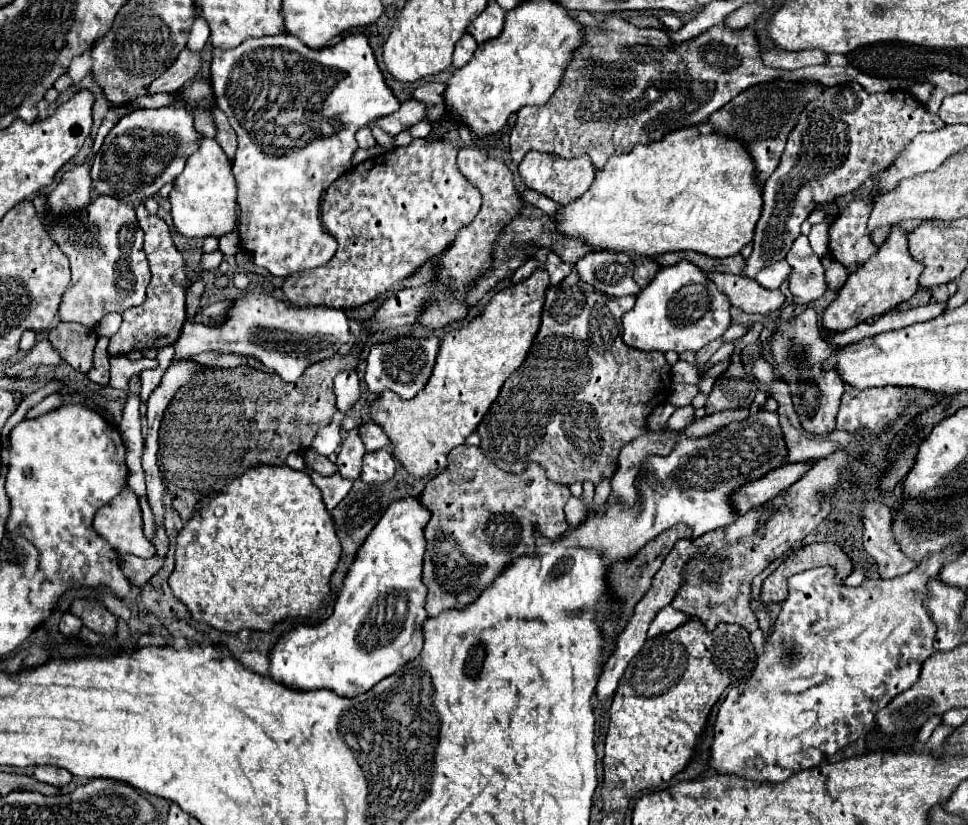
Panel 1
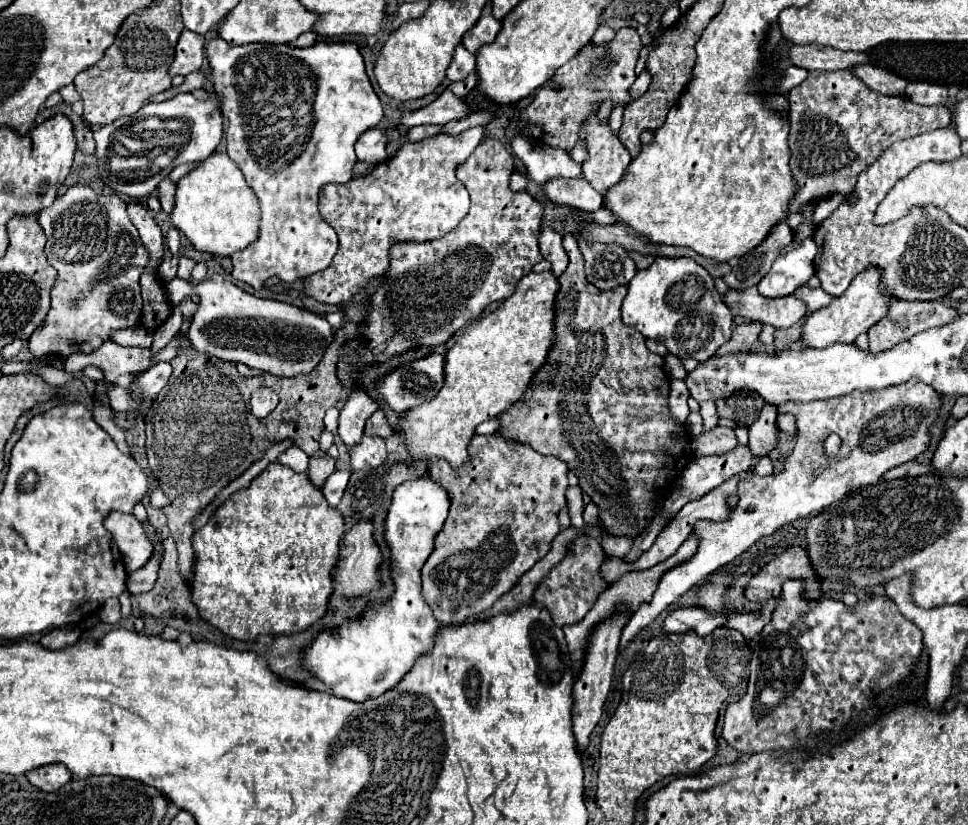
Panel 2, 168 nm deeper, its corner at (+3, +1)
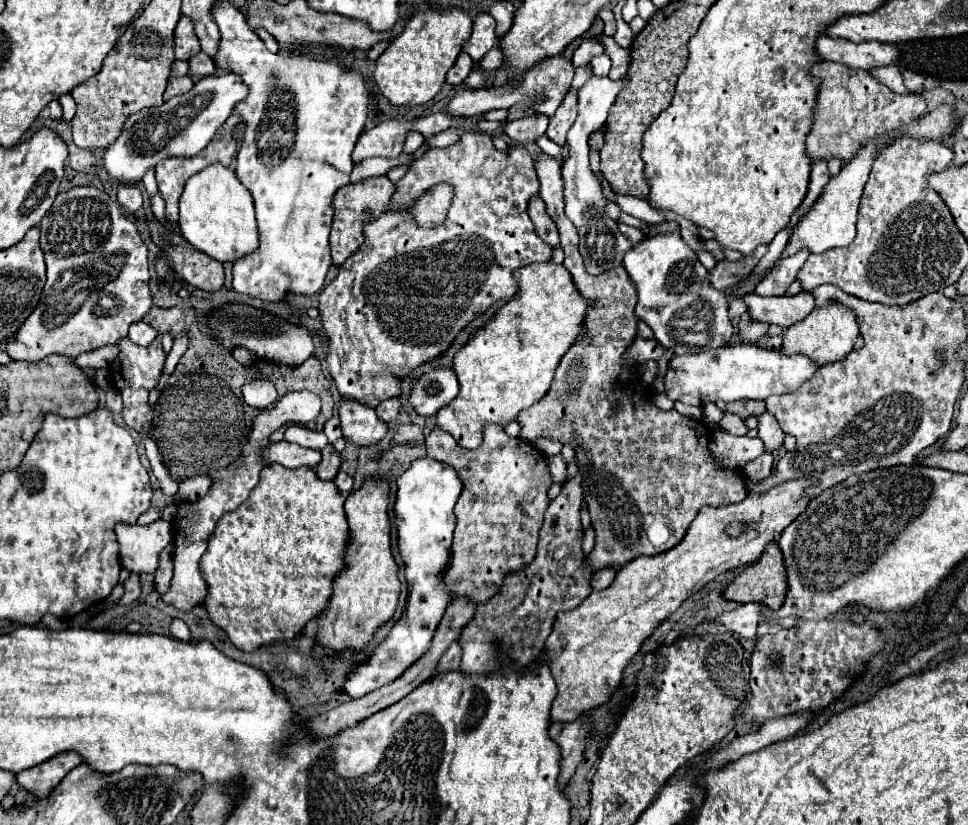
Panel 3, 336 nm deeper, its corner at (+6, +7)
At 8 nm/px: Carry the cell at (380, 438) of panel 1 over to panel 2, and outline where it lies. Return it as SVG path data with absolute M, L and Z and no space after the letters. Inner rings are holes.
M376 411L368 421L366 421L366 429L364 429L364 433L368 433L368 435L378 435L378 437L390 437L394 431L392 431L392 427L390 427L390 423L388 423L388 419L386 419L386 413L384 411Z

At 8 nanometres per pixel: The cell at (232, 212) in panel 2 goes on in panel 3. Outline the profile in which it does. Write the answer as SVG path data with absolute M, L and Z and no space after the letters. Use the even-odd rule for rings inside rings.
M223 163L205 167L185 183L179 201L179 229L195 249L221 263L235 261L255 251L255 247L259 245L251 191L241 185L241 181L235 177L235 171L231 171Z

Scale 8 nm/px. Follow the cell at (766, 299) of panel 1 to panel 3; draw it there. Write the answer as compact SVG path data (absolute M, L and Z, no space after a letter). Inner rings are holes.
M755 293L741 297L747 305L747 313L755 321L775 323L781 327L791 327L793 323L805 319L815 309L815 299L811 293L797 293L793 297L761 297Z

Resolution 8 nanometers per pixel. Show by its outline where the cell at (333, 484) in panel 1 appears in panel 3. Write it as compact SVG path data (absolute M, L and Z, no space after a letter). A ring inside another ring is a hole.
M339 471L337 477L333 479L333 483L335 483L335 487L339 489L339 493L341 493L343 497L347 497L349 491L351 491L351 485L353 485L353 477L345 471Z

